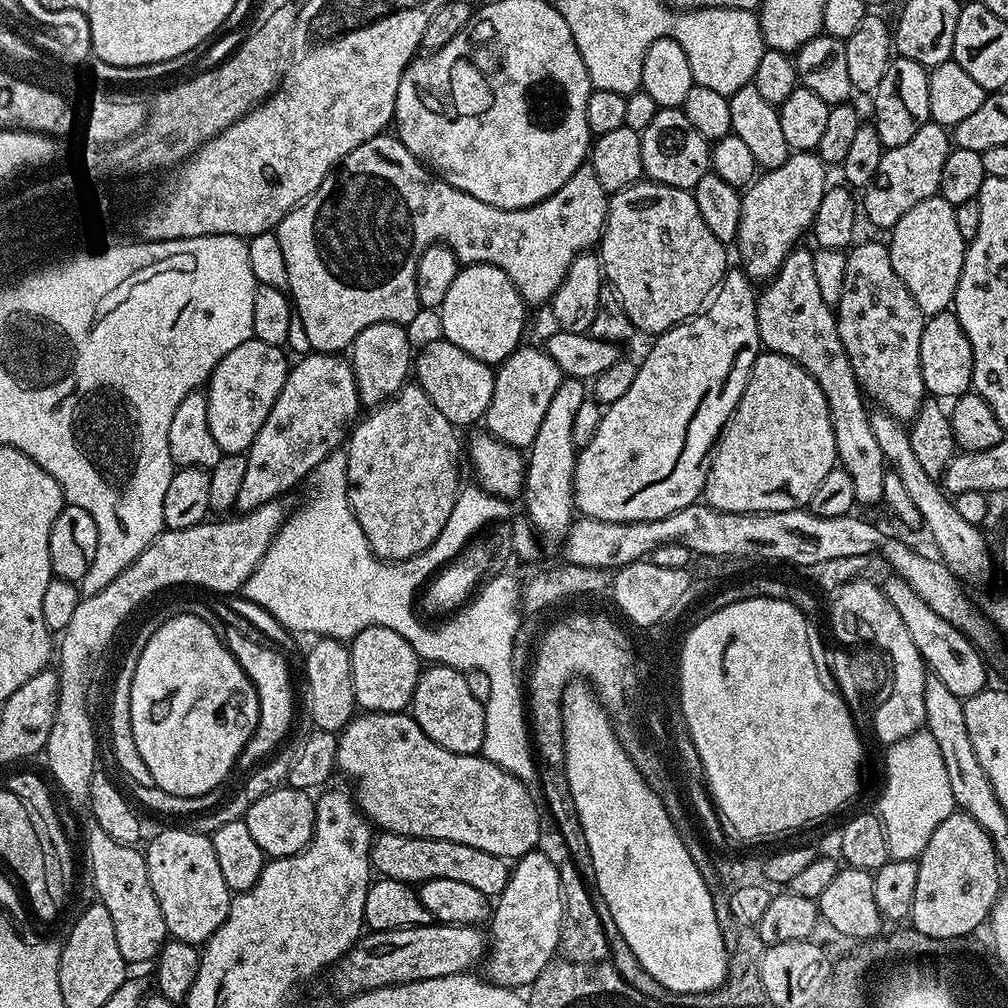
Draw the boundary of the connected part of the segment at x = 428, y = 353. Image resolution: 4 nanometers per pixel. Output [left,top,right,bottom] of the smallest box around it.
[413,338,496,426]

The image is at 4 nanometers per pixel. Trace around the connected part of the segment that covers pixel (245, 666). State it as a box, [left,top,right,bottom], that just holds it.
[222,628,298,774]

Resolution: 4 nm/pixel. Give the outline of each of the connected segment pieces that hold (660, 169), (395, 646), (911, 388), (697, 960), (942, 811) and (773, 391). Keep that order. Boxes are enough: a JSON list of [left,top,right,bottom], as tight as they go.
[[640,107,710,189],[350,624,422,712],[834,240,926,422],[562,682,728,993],[878,730,956,860],[702,351,838,516]]

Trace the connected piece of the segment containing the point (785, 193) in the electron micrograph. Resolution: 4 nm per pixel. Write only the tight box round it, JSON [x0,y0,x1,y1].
[734,151,830,280]

